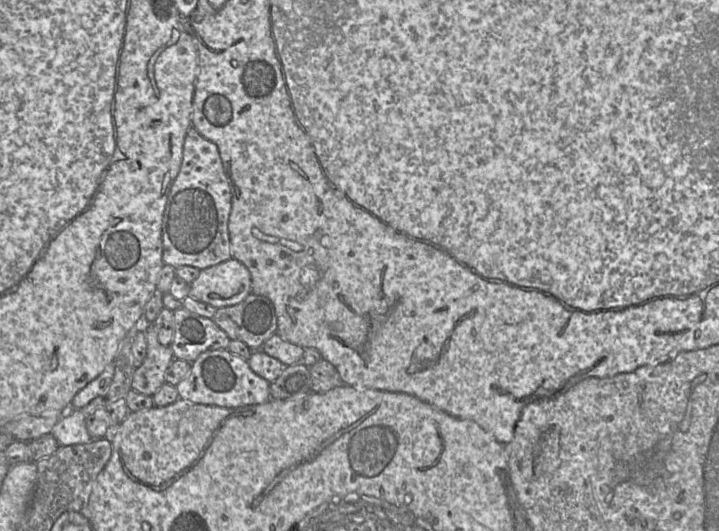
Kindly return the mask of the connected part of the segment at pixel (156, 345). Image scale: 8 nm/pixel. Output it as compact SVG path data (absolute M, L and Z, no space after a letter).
M152 323L145 327L147 354L143 363L135 369L132 390L144 395L154 395L165 383L165 372L174 359L169 346L158 342Z

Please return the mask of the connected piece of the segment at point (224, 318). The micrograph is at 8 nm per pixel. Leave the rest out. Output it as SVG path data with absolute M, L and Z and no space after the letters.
M252 292L238 304L216 308L212 320L231 340L245 343L252 352L261 349L263 343L277 331L277 317L272 302L267 297Z

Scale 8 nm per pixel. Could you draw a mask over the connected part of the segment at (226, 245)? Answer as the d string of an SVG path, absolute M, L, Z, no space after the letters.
M193 126L188 130L179 173L173 181L162 222L163 263L177 268L189 265L199 270L232 258L228 230L232 194L217 146L204 138Z

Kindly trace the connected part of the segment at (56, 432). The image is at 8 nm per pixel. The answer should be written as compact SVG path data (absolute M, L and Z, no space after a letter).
M69 408L62 414L51 434L59 446L87 444L93 441L86 428L83 413L74 408Z

